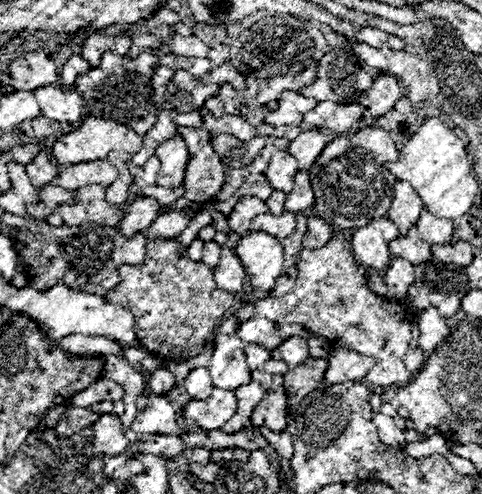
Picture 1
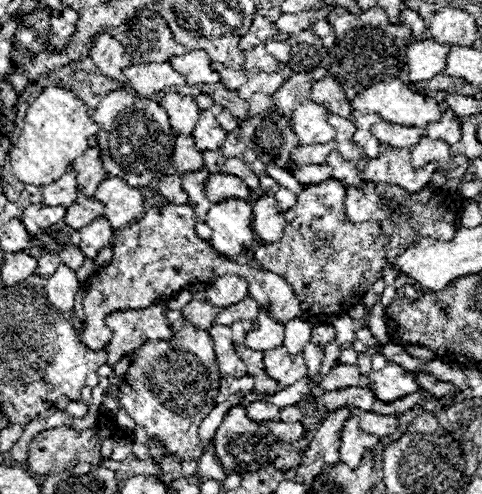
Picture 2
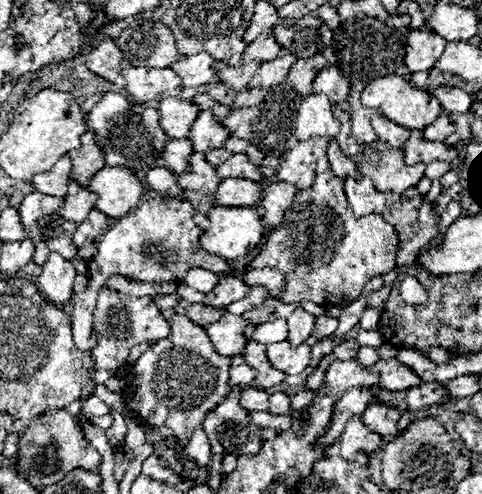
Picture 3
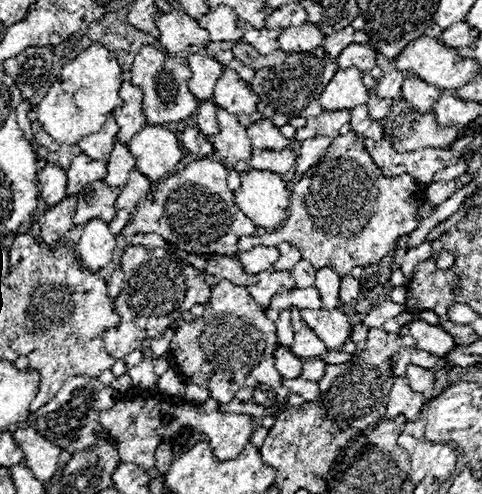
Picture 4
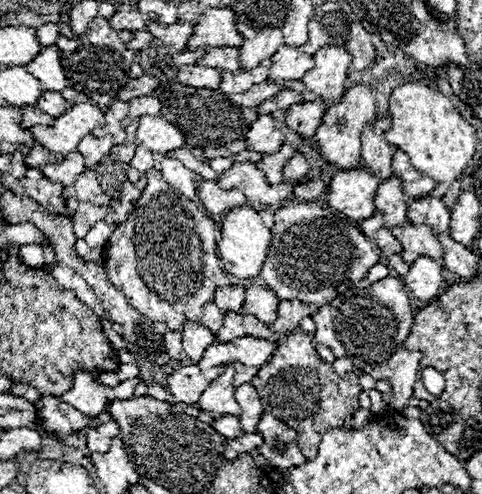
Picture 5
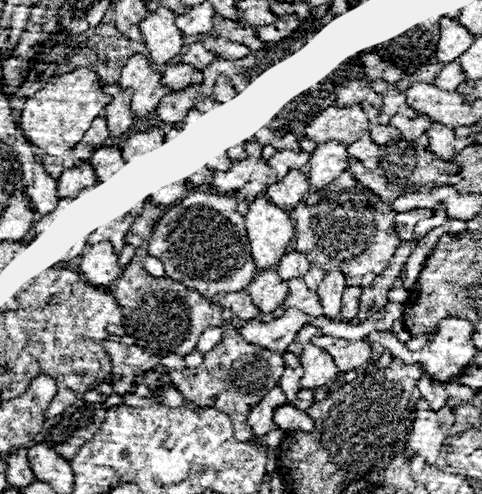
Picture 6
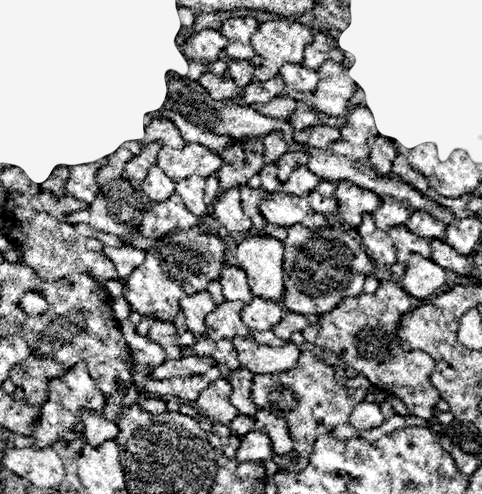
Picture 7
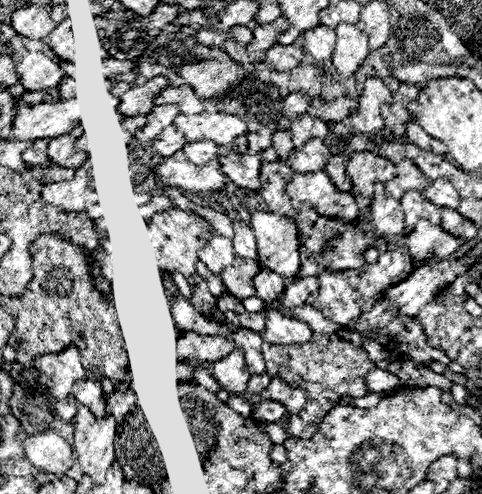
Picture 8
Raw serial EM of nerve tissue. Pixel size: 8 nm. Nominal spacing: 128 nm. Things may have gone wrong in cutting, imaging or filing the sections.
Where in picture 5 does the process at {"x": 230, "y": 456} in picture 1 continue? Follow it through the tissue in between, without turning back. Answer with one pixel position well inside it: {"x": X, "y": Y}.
{"x": 247, "y": 397}

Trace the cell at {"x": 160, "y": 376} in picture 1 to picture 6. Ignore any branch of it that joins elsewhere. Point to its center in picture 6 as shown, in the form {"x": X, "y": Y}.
{"x": 350, "y": 295}

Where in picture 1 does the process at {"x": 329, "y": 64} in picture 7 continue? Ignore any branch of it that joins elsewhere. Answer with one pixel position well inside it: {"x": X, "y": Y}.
{"x": 339, "y": 118}

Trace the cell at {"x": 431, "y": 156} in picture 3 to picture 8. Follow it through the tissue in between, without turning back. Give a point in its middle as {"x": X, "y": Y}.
{"x": 61, "y": 149}

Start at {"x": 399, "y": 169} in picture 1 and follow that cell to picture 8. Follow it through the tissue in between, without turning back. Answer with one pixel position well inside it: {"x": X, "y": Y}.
{"x": 457, "y": 112}

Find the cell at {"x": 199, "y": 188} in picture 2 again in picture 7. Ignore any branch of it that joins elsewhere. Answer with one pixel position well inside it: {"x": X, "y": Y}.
{"x": 286, "y": 164}

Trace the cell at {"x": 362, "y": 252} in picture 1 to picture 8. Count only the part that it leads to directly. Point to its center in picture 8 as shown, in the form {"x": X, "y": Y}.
{"x": 367, "y": 169}

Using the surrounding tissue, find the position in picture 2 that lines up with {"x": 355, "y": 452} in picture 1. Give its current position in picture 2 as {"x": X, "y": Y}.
{"x": 144, "y": 417}

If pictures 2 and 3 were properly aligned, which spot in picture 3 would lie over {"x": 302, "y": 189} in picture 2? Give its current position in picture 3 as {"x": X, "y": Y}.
{"x": 311, "y": 189}

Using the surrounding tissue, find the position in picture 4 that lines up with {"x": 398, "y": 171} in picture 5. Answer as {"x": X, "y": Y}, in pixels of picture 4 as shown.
{"x": 114, "y": 126}

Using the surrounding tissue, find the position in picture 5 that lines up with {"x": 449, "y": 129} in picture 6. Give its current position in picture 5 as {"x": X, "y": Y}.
{"x": 70, "y": 154}

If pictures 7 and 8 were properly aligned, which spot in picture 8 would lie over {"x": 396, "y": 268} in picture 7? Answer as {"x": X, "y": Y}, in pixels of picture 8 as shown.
{"x": 406, "y": 242}

